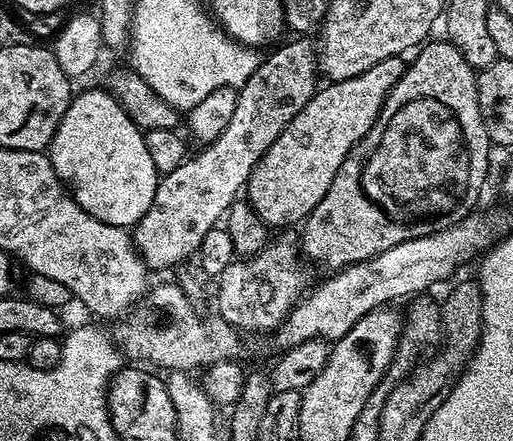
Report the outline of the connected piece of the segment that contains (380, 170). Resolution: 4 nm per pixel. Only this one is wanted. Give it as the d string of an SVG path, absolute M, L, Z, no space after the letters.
M427 40L413 54L414 62L403 68L402 78L391 87L376 123L364 140L350 150L344 163L340 163L332 187L328 187L324 199L316 203L301 226L301 252L327 271L346 269L372 259L396 247L396 243L439 233L475 212L474 204L486 185L492 150L480 115L478 79L468 59L456 51L451 41L434 40Z

